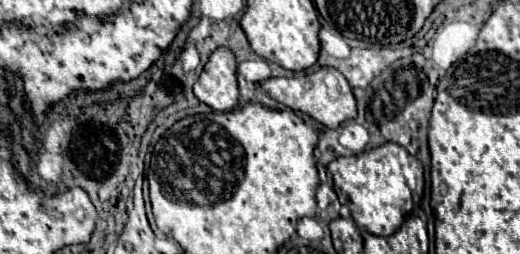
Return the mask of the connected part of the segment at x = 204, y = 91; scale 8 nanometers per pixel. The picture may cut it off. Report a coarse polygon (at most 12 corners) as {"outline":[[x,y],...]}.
{"outline":[[218,47],[194,83],[216,111],[238,103],[236,59]]}

